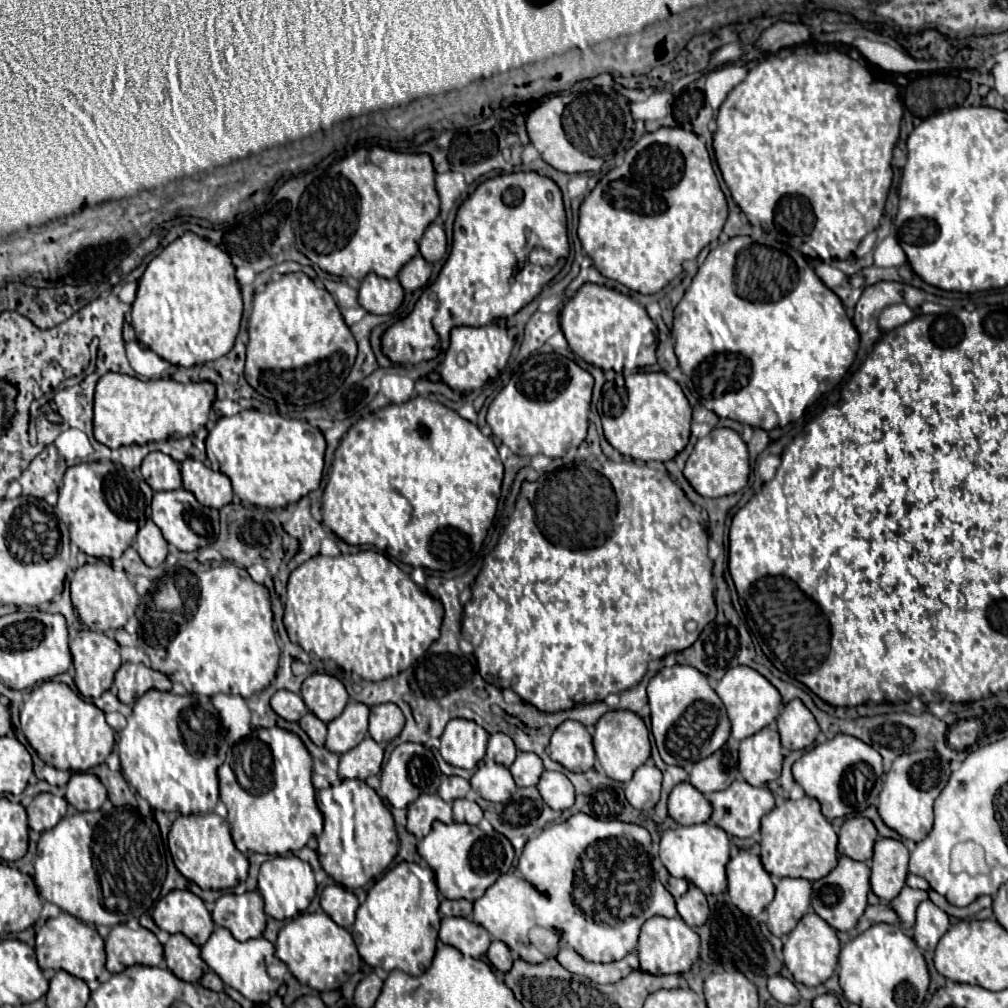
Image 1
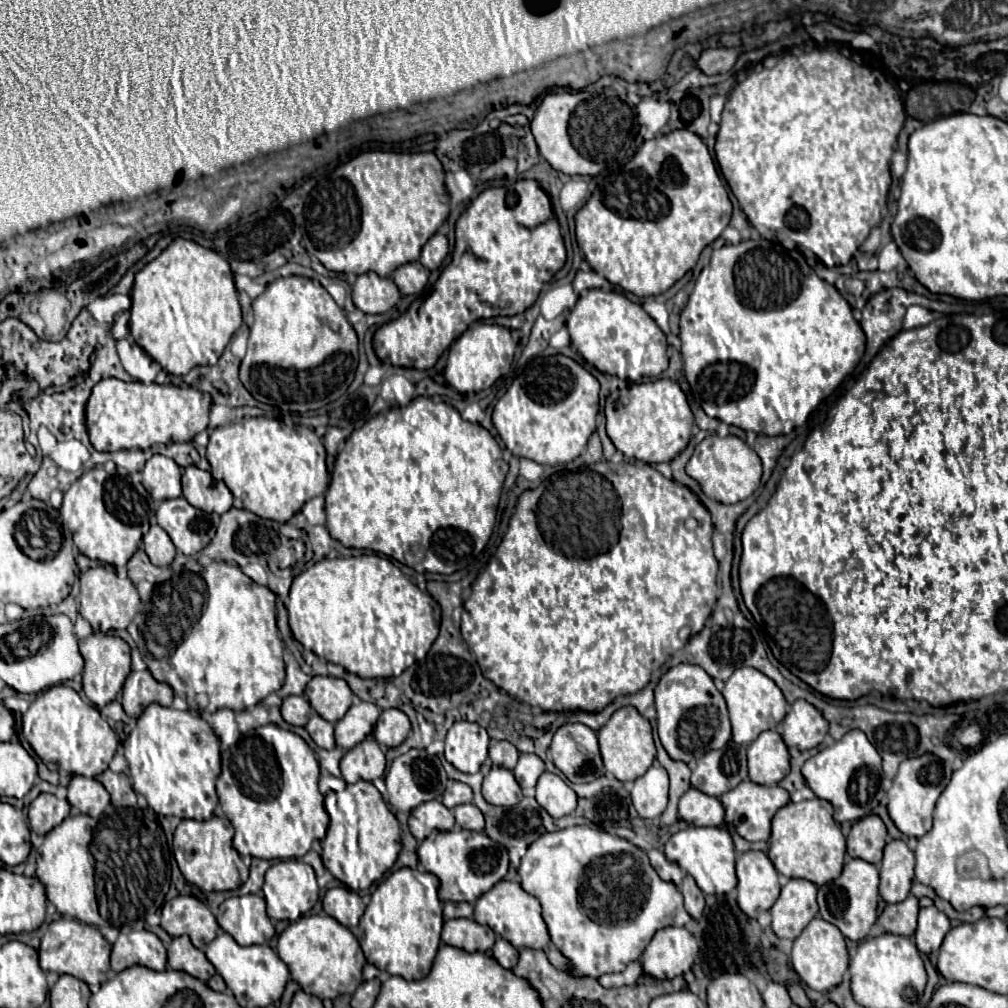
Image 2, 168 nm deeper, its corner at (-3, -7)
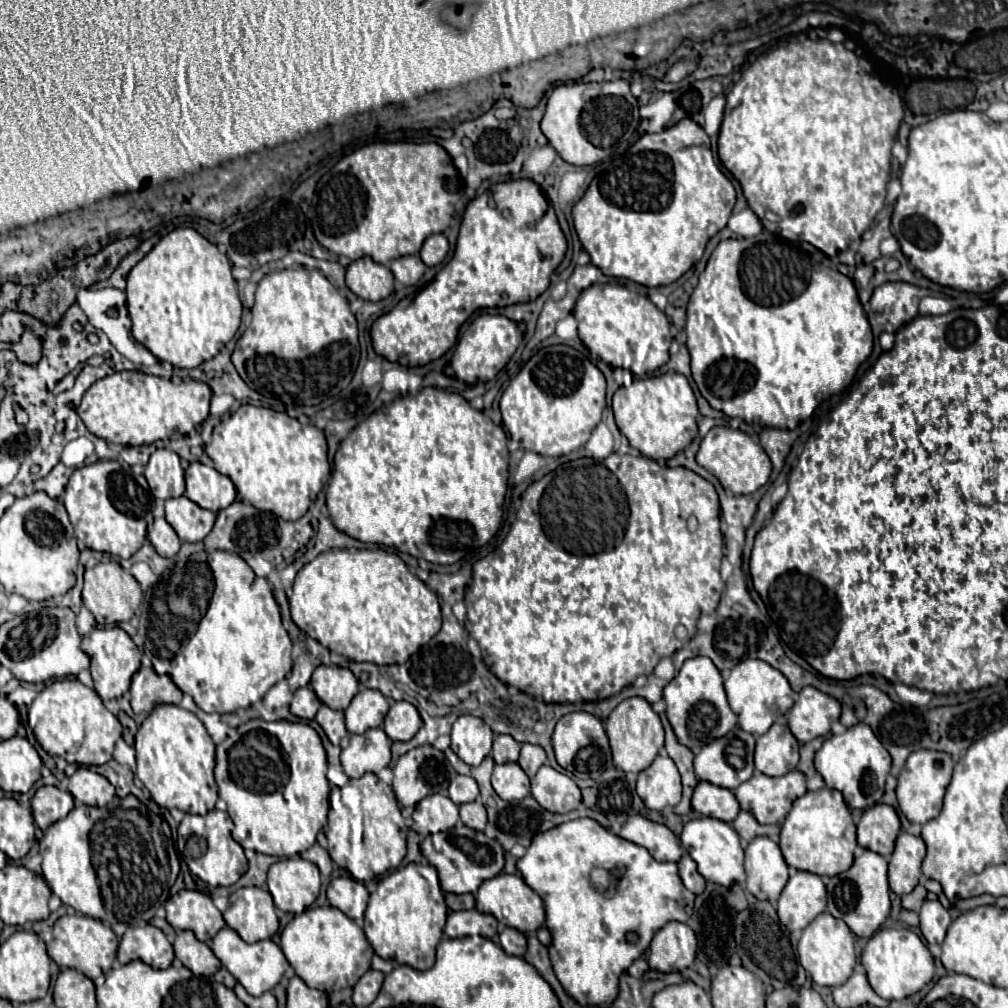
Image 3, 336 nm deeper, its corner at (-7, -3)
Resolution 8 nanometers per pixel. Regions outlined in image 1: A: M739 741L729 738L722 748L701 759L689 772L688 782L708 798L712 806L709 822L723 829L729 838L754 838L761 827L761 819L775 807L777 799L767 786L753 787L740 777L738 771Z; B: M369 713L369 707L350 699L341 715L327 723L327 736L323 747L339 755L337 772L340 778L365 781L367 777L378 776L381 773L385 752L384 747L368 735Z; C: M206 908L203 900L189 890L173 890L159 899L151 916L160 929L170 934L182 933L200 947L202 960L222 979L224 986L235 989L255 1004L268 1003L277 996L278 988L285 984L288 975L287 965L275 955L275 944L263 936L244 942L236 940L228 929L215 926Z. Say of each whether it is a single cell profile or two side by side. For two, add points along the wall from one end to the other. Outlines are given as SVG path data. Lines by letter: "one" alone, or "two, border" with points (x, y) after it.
A: two, border (740, 777), (736, 778), (725, 788), (712, 791), (706, 795)
B: two, border (368, 735), (350, 750), (339, 755)
C: two, border (215, 926), (201, 945), (201, 948)

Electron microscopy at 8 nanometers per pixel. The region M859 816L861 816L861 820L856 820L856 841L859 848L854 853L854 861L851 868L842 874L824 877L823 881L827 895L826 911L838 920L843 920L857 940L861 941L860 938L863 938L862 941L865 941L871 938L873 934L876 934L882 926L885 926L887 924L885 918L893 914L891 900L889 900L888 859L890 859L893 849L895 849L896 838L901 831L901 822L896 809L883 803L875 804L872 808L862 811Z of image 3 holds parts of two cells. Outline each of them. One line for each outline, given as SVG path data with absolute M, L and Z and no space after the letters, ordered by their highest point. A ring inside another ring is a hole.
M875 804L872 808L862 811L859 816L861 820L856 820L856 841L858 847L871 850L885 859L890 859L893 849L895 849L895 842L897 835L901 831L901 822L899 821L898 812L888 804Z
M860 847L854 853L854 861L846 872L823 878L826 886L826 911L838 920L843 920L855 938L865 941L885 926L885 918L892 915L890 886L888 884L888 859L871 850Z

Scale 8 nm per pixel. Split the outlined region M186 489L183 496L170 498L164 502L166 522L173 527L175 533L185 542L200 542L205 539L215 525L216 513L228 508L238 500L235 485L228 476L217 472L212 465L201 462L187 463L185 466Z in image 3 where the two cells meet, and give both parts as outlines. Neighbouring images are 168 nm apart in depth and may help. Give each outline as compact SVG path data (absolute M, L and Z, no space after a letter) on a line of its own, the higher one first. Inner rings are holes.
M193 461L186 464L184 471L184 496L201 508L219 513L238 500L233 482L228 476L217 472L212 465L206 466L199 461Z
M179 496L164 502L166 522L185 542L200 542L205 539L215 525L216 512L205 510L187 498Z

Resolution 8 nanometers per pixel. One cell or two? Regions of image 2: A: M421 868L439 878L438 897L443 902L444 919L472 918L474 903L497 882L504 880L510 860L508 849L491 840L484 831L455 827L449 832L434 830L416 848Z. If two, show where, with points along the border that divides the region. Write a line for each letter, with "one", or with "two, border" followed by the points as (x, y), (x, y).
A: two, border (443, 903), (448, 900), (468, 901), (473, 905)

